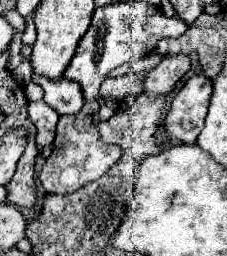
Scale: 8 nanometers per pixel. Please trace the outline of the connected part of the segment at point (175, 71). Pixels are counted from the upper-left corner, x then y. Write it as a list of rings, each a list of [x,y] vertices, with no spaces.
[[[173,54],[173,56],[163,56],[159,66],[155,66],[145,80],[145,90],[151,96],[157,94],[167,94],[173,90],[173,86],[183,78],[183,74],[189,70],[189,56],[185,54]]]

